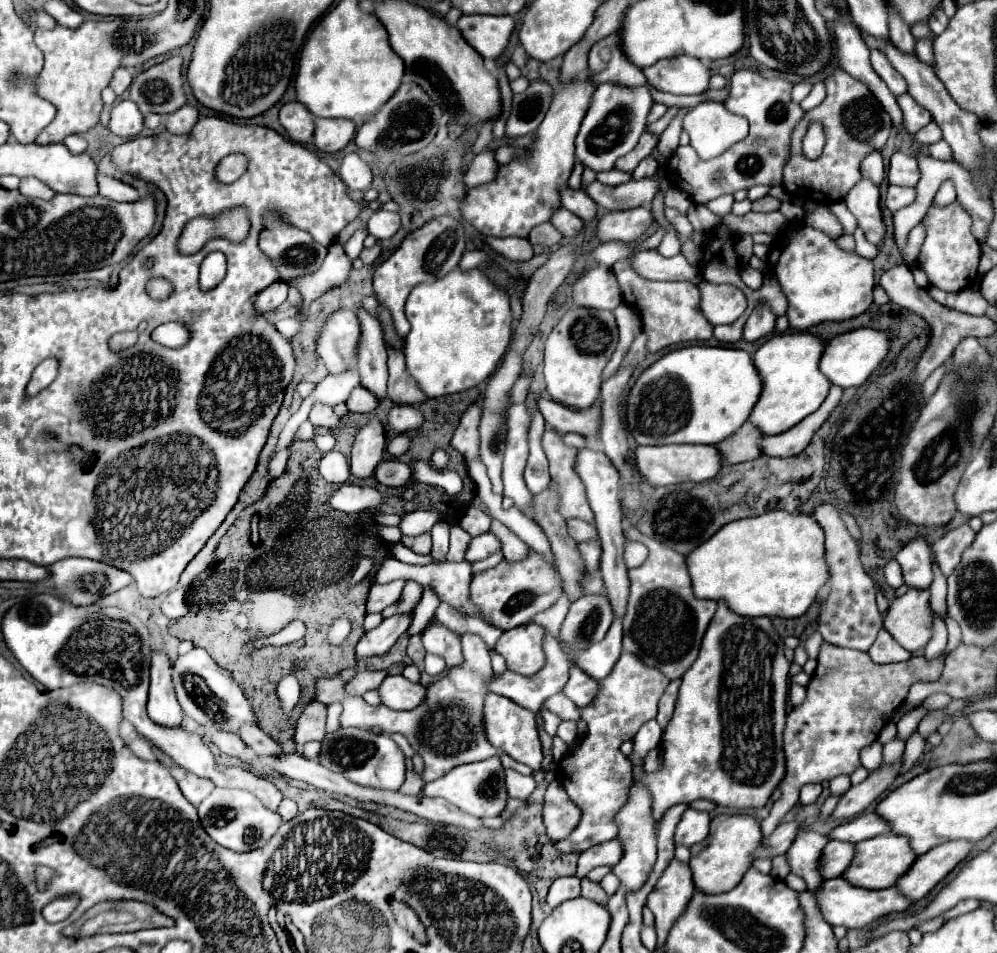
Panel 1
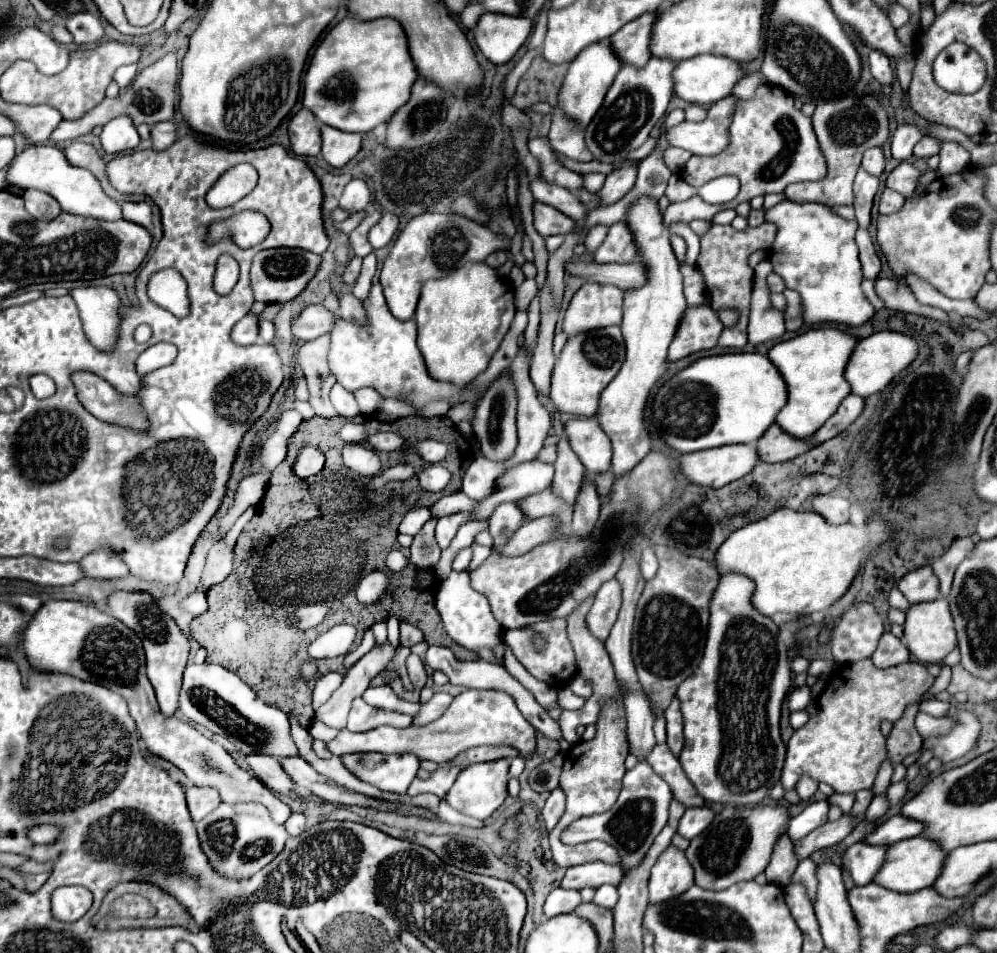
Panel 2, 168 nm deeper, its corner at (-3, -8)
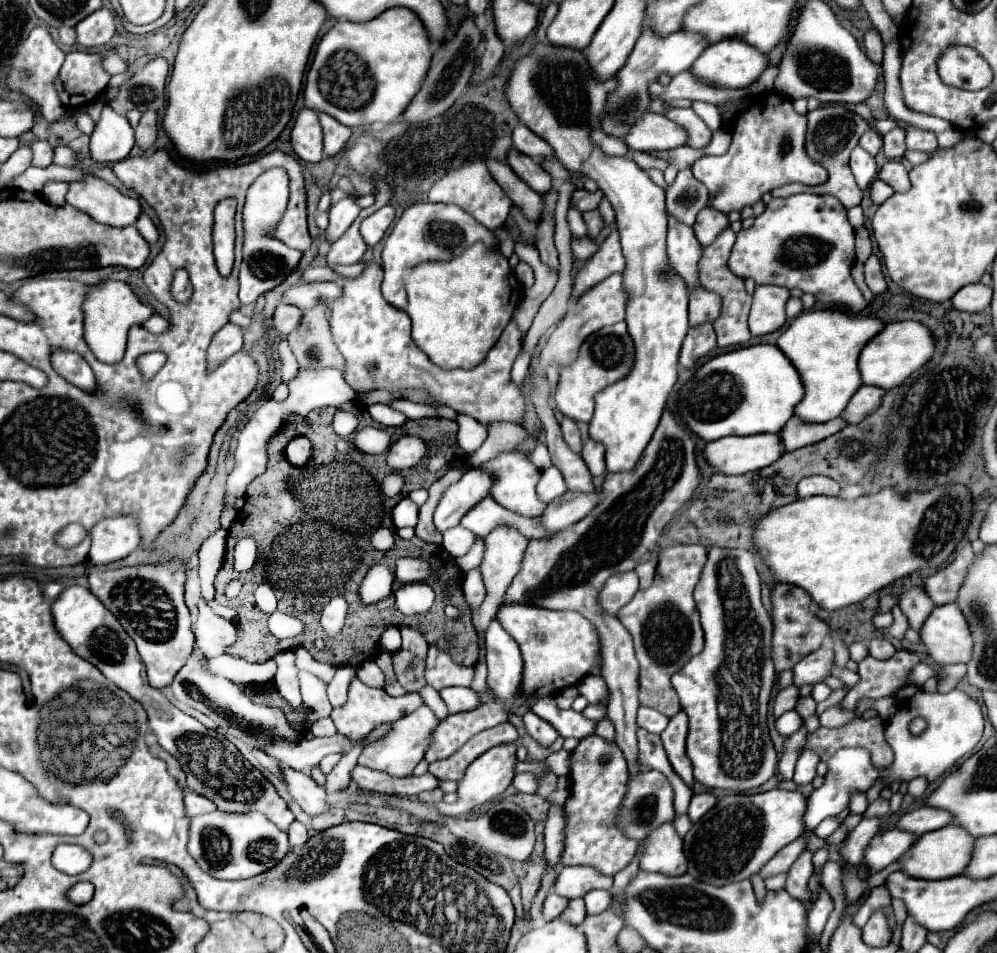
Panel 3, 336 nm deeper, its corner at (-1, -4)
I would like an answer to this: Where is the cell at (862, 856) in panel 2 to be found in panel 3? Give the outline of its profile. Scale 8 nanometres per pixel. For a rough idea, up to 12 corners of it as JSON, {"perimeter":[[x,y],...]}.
{"perimeter":[[897,827],[875,835],[865,851],[871,873],[913,847],[917,835]]}

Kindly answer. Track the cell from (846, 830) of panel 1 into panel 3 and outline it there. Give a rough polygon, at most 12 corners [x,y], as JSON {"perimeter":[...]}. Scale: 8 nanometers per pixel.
{"perimeter":[[937,807],[909,811],[897,823],[915,835],[941,829],[953,821]]}

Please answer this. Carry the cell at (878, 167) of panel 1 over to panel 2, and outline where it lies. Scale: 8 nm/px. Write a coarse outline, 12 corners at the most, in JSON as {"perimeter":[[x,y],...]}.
{"perimeter":[[881,147],[863,153],[861,167],[881,177],[885,157]]}

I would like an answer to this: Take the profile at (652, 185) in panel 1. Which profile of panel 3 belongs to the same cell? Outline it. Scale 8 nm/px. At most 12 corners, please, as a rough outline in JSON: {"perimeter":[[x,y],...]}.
{"perimeter":[[525,125],[513,129],[513,147],[535,161],[553,151]]}

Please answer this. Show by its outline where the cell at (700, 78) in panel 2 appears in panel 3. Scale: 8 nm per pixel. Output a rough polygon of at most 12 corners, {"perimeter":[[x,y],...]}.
{"perimeter":[[739,39],[709,45],[693,73],[717,87],[755,83],[769,57]]}

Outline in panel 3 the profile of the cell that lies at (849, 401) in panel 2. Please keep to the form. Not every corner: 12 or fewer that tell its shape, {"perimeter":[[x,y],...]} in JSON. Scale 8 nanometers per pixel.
{"perimeter":[[861,385],[841,419],[861,423],[877,411],[885,389]]}

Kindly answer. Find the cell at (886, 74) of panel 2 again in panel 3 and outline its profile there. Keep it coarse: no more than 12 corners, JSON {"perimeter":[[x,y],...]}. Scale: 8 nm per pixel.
{"perimeter":[[875,27],[865,31],[867,57],[881,63],[883,41]]}

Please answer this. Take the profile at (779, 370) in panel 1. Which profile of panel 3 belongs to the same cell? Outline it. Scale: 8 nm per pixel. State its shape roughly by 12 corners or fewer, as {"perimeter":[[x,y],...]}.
{"perimeter":[[841,309],[801,313],[777,339],[805,383],[795,415],[839,417],[859,353],[885,327]]}

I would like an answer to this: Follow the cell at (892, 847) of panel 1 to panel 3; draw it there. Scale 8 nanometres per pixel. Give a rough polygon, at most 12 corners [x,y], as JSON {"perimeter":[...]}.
{"perimeter":[[961,825],[923,833],[903,871],[921,879],[961,875],[975,837]]}

